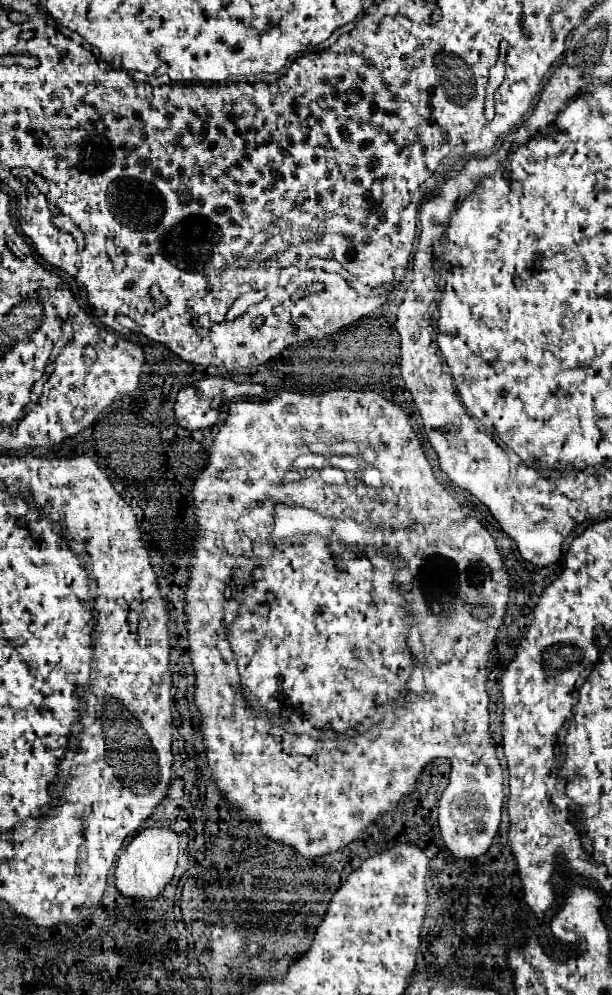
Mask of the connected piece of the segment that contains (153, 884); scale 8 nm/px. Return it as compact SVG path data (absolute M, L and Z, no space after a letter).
M153 826L141 830L129 846L119 854L115 866L115 886L123 896L131 898L153 898L163 892L165 884L173 878L179 852L179 836L163 826Z

